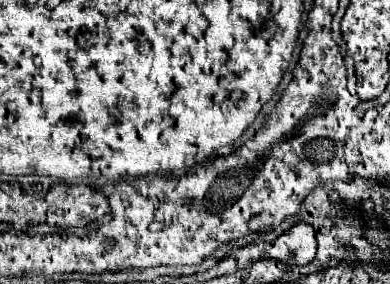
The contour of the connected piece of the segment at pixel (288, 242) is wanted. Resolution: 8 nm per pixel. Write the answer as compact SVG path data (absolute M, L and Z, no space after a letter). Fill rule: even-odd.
M296 222L290 230L280 234L274 242L256 240L252 244L246 244L234 250L236 262L240 266L256 258L276 258L288 264L304 266L314 258L314 254L316 254L314 228L306 222Z

